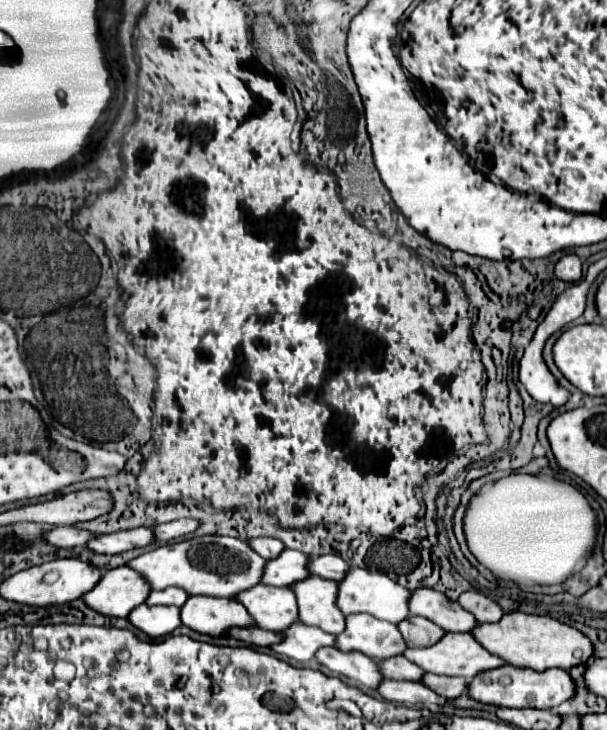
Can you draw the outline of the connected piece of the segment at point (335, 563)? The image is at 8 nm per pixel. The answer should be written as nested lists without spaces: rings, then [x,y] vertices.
[[[319,555],[319,557],[309,557],[309,573],[319,575],[323,579],[333,579],[341,581],[345,577],[349,565],[337,557],[337,555]]]

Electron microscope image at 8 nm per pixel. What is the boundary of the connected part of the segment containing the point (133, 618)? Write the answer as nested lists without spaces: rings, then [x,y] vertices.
[[[137,605],[133,613],[127,617],[139,631],[149,635],[151,639],[169,635],[173,629],[181,625],[179,609],[177,607],[149,607],[149,605]]]

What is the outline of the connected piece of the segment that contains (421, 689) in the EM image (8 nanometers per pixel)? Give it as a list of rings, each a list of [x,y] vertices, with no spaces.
[[[385,679],[385,681],[381,681],[381,689],[377,689],[377,693],[387,701],[399,703],[405,707],[413,707],[413,705],[435,707],[441,701],[441,697],[437,693],[433,693],[429,687],[425,687],[421,683],[413,683],[413,681]]]

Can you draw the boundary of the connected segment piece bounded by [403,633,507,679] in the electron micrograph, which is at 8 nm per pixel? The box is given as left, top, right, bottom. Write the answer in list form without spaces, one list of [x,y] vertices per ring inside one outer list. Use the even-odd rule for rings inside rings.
[[[445,633],[445,637],[441,637],[441,641],[437,641],[431,647],[423,647],[423,649],[407,647],[403,657],[413,661],[415,665],[419,665],[427,673],[457,675],[457,677],[465,677],[465,679],[471,679],[485,669],[495,669],[495,667],[507,665],[503,659],[493,657],[489,651],[485,651],[473,637],[469,637],[469,633]]]

